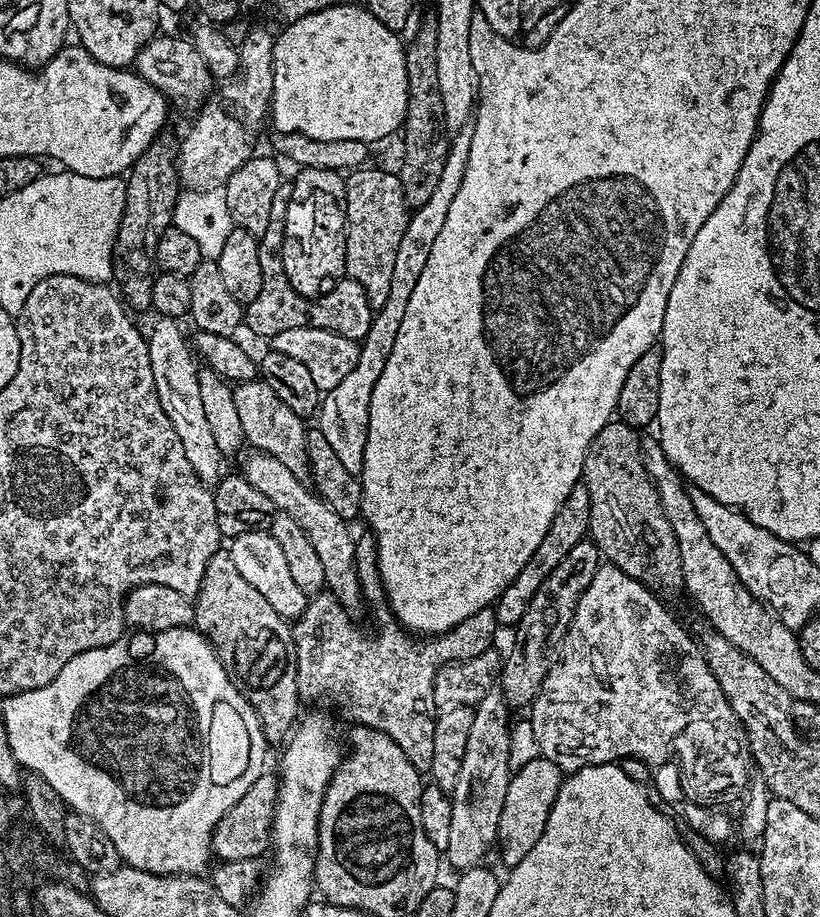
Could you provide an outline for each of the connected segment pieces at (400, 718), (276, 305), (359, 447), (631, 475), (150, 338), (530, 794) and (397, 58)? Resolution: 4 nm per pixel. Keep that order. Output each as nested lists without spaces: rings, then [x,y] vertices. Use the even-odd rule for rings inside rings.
[[[365,532],[357,537],[356,559],[358,571],[365,599],[371,603],[376,602],[376,620],[380,624],[376,634],[376,644],[367,640],[358,629],[355,628],[353,617],[340,605],[333,592],[319,592],[317,596],[309,599],[306,610],[291,625],[292,641],[296,644],[296,671],[294,673],[294,691],[300,696],[301,701],[308,706],[316,706],[319,700],[325,700],[328,704],[336,703],[348,720],[356,720],[360,712],[356,704],[362,707],[376,708],[372,712],[370,726],[382,734],[386,734],[410,758],[410,766],[414,766],[421,774],[431,773],[434,762],[434,726],[438,715],[436,702],[436,675],[449,662],[463,662],[482,654],[493,647],[492,639],[496,636],[498,625],[495,611],[491,607],[483,608],[475,612],[470,618],[463,620],[458,626],[454,626],[449,632],[442,632],[429,638],[417,638],[408,632],[407,628],[393,612],[389,602],[388,592],[381,580],[381,572],[377,564],[377,542],[375,536]]]
[[[282,182],[278,186],[277,193],[274,194],[273,206],[270,207],[270,218],[266,230],[258,237],[260,242],[258,262],[262,262],[262,290],[258,298],[254,298],[246,305],[246,328],[265,338],[277,336],[282,330],[290,330],[298,326],[327,328],[328,320],[332,320],[332,308],[326,308],[321,302],[313,302],[311,299],[299,296],[290,286],[284,273],[280,257],[280,242],[284,235],[286,206],[291,193],[291,187],[287,183]]]
[[[471,127],[455,133],[448,150],[446,166],[442,166],[442,178],[438,181],[438,187],[430,197],[430,202],[426,202],[426,206],[415,209],[408,217],[406,234],[402,234],[398,254],[394,258],[394,278],[390,282],[390,298],[386,298],[386,306],[373,315],[372,329],[360,344],[360,357],[354,370],[350,370],[350,374],[346,374],[346,378],[342,378],[342,382],[338,382],[334,390],[323,393],[319,402],[318,429],[326,436],[326,441],[330,442],[331,449],[338,454],[342,465],[351,470],[359,470],[364,466],[370,418],[370,394],[374,394],[374,386],[382,374],[384,363],[388,361],[396,331],[402,322],[402,314],[406,310],[406,302],[412,293],[412,283],[416,280],[416,273],[422,270],[422,266],[426,266],[430,246],[434,246],[434,238],[438,238],[438,230],[442,230],[442,222],[446,222],[450,202],[454,202],[454,196],[458,194],[458,186],[462,186],[462,176],[466,174],[466,162],[470,154],[471,138]]]
[[[609,422],[592,440],[584,456],[582,486],[590,494],[590,539],[607,563],[618,566],[639,584],[644,584],[657,593],[679,593],[684,586],[684,575],[682,554],[678,554],[678,538],[674,538],[674,530],[662,510],[660,495],[648,476],[645,468],[646,456],[640,453],[640,440],[636,436],[639,436],[637,429],[629,424]]]
[[[160,316],[156,320],[146,338],[155,392],[158,394],[158,400],[166,413],[166,418],[170,420],[174,432],[182,443],[186,458],[190,461],[194,472],[203,485],[209,488],[215,487],[222,478],[220,470],[224,457],[215,445],[214,434],[211,433],[206,414],[203,412],[198,376],[199,365],[188,345],[187,338],[185,340],[177,325],[179,323],[173,317]]]
[[[543,758],[528,760],[512,773],[512,781],[506,790],[506,802],[502,806],[502,818],[498,822],[498,849],[500,856],[508,866],[522,862],[530,850],[534,850],[534,842],[542,838],[542,830],[546,830],[546,822],[550,818],[550,810],[558,798],[558,790],[564,783],[565,773],[555,764]]]
[[[338,2],[332,8],[293,20],[285,28],[288,29],[281,36],[275,37],[273,50],[273,74],[278,79],[273,86],[270,124],[276,127],[277,133],[300,133],[322,142],[373,142],[403,125],[408,109],[405,45],[400,44],[397,33],[382,26],[367,8]]]

